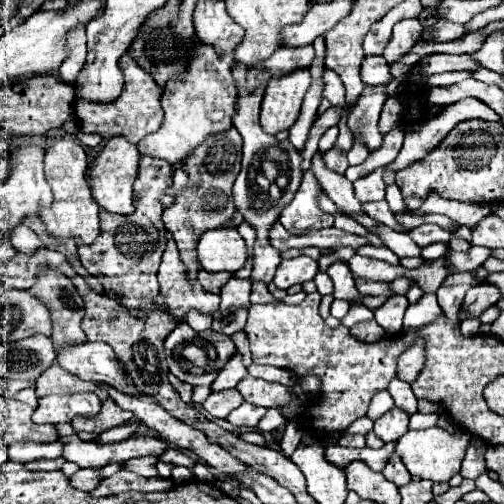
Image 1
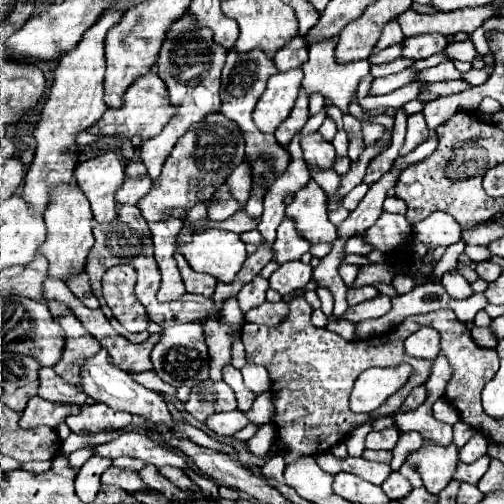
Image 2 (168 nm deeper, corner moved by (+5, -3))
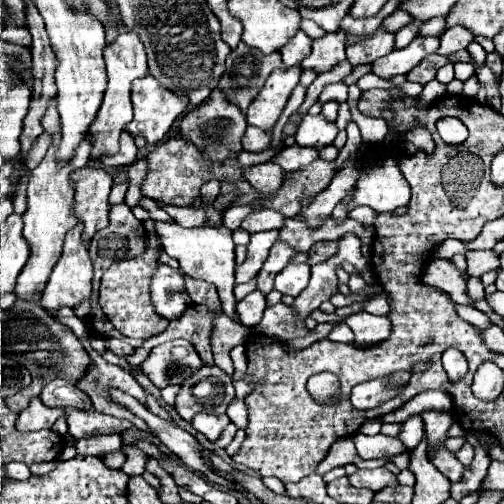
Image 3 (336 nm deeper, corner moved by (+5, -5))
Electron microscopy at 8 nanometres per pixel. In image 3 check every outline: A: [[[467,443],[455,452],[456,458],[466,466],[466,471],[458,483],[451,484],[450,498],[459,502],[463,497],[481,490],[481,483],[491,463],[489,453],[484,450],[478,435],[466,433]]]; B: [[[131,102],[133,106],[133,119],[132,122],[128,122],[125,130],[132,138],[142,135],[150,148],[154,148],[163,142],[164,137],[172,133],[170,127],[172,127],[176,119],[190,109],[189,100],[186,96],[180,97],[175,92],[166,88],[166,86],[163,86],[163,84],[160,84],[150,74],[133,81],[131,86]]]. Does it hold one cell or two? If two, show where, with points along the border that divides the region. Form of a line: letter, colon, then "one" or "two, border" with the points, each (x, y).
A: two, border (467, 443), (471, 444), (474, 453), (471, 462), (466, 466)
B: one

